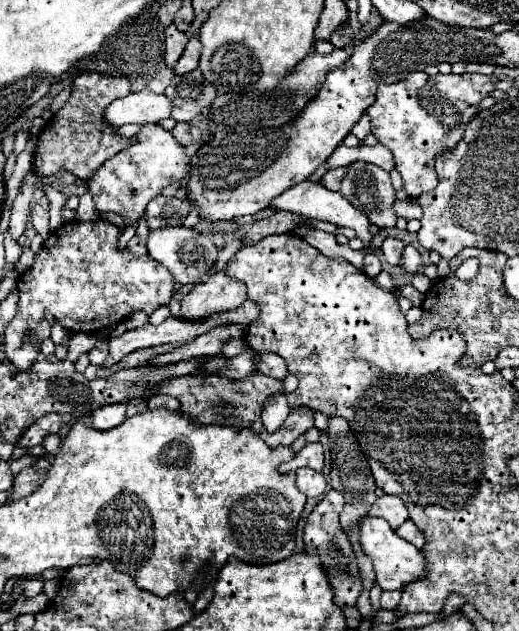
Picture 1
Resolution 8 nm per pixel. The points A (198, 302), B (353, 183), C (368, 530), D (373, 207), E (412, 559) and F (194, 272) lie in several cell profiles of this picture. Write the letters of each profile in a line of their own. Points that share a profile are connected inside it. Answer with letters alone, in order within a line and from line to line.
A
B D
C E
F

